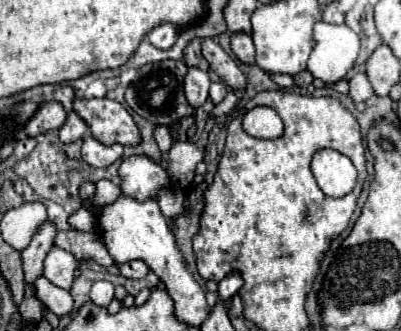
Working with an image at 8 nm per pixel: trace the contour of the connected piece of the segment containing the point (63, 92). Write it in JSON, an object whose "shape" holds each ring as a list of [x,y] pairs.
{"shape":[[[59,87],[55,91],[55,101],[59,101],[67,113],[73,111],[73,101],[77,99],[77,91],[73,87]]]}

